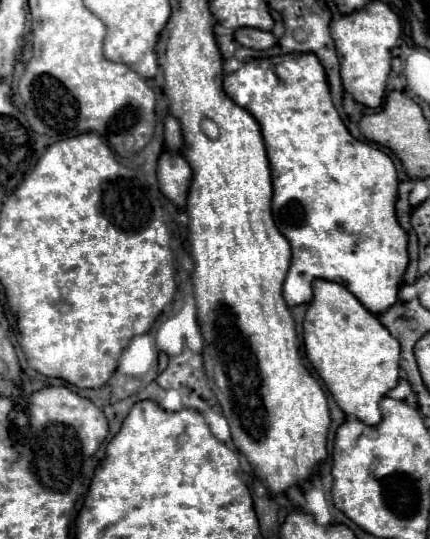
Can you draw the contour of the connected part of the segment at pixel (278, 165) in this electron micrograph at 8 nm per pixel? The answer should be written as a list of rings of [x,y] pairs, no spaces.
[[[303,52],[303,54],[279,54],[279,56],[271,56],[271,58],[259,58],[259,60],[251,60],[245,62],[237,72],[225,76],[223,80],[223,88],[227,92],[227,96],[239,104],[241,108],[245,108],[247,112],[251,112],[251,116],[261,124],[261,134],[265,140],[265,148],[271,166],[271,176],[273,176],[273,218],[275,224],[279,228],[279,232],[291,242],[291,250],[293,250],[293,258],[291,258],[291,266],[283,284],[283,298],[287,302],[289,308],[297,306],[297,304],[307,304],[313,298],[313,280],[323,278],[323,280],[331,280],[331,282],[339,282],[343,284],[349,292],[353,292],[359,302],[373,314],[383,314],[387,312],[395,302],[397,302],[397,292],[401,286],[401,280],[405,276],[405,270],[409,266],[409,252],[407,252],[407,244],[409,244],[409,234],[405,228],[401,228],[397,214],[395,214],[395,206],[397,206],[397,189],[398,176],[395,170],[393,160],[379,148],[373,148],[365,142],[355,140],[349,130],[345,128],[343,120],[339,118],[335,106],[329,94],[329,84],[327,84],[327,74],[325,68],[321,66],[319,58],[313,52]]]

